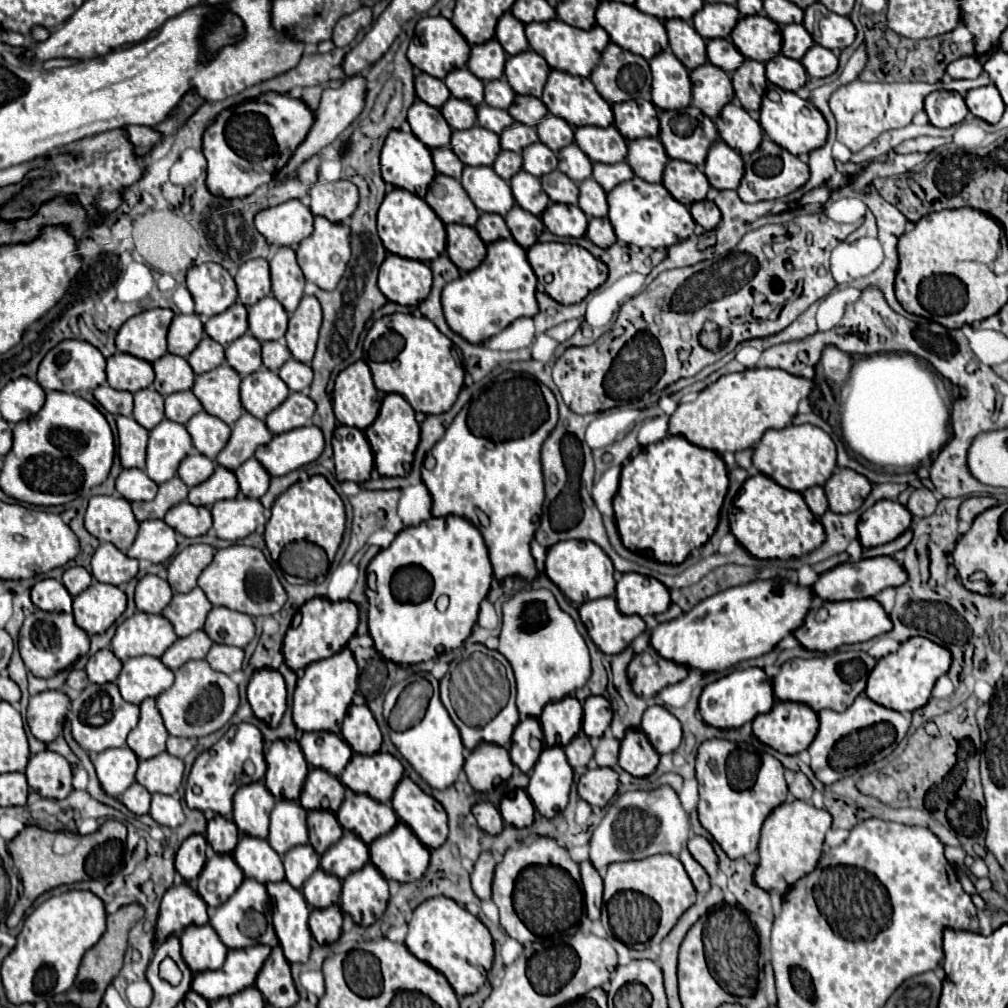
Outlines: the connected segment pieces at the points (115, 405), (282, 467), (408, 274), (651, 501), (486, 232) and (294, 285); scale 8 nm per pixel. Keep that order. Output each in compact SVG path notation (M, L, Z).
M100 385L94 391L94 397L112 415L124 415L124 417L132 415L132 393L128 391L118 391L112 389L110 385Z
M314 425L274 435L270 443L256 449L256 459L270 477L282 477L312 463L324 451L324 437Z
M388 255L380 265L378 287L394 303L420 305L433 283L430 267L422 261Z
M668 435L658 443L646 445L624 465L620 487L614 497L616 525L624 547L636 553L650 553L660 563L682 563L694 547L702 547L712 537L720 519L726 491L728 471L716 451L696 447L680 435Z
M482 213L474 229L480 233L480 237L486 245L492 241L498 241L498 239L510 239L512 237L508 233L508 225L504 225L504 219L496 213Z
M280 247L270 259L272 295L282 303L286 313L294 313L304 295L304 275L296 263L292 247Z

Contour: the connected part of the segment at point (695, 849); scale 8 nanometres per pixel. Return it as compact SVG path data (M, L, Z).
M692 837L688 841L688 849L692 853L692 857L708 871L708 875L716 875L718 871L718 857L714 853L714 847L712 843L706 839L706 837Z

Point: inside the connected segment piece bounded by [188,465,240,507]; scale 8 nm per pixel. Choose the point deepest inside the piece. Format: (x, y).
(222, 485)

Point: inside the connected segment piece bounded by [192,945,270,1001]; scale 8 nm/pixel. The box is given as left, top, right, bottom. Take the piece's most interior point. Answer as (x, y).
(239, 971)

